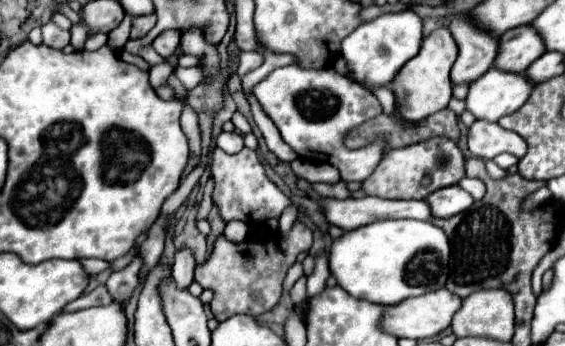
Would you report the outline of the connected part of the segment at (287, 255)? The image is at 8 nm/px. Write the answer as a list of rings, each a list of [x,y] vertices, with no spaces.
[[[296,221],[288,233],[278,233],[278,237],[270,241],[266,249],[258,251],[244,249],[244,243],[238,245],[226,239],[224,235],[218,235],[208,259],[200,267],[196,267],[194,279],[204,289],[214,291],[210,309],[218,321],[226,321],[228,317],[238,313],[256,317],[260,313],[270,311],[278,303],[286,271],[294,265],[298,255],[308,251],[310,247],[312,247],[312,229],[308,229],[300,221]]]

